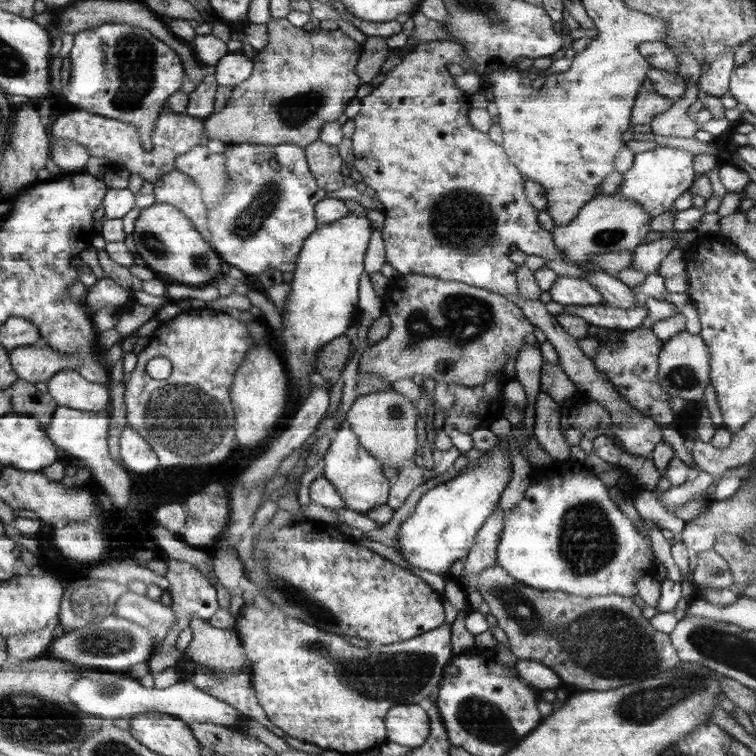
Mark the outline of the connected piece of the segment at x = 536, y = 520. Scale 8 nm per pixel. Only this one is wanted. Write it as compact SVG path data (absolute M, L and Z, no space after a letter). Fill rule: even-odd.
M560 466L560 472L550 470L550 474L538 481L535 479L531 485L526 489L525 496L522 500L508 512L505 513L503 518L503 531L497 548L496 562L498 565L506 569L510 576L513 576L517 581L526 583L528 586L542 589L545 591L562 591L567 592L573 596L580 596L583 598L593 598L602 596L624 596L632 599L636 596L637 588L636 583L644 576L654 577L656 574L656 566L654 566L654 560L652 560L652 549L650 548L650 537L646 534L642 534L638 530L638 526L632 522L620 508L616 508L616 504L612 502L612 498L608 496L608 488L606 484L596 478L594 474L590 474L588 470L576 470L576 468L566 468L566 466Z

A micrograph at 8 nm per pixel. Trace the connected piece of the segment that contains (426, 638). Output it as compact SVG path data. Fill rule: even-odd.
M272 604L272 609L267 612L254 605L244 605L240 608L234 630L243 642L257 699L270 722L284 730L294 744L307 748L345 754L374 749L386 740L384 716L389 714L390 709L397 705L420 704L424 699L434 698L446 676L445 667L456 655L450 643L452 624L394 644L372 640L366 647L356 647L350 644L347 637L306 624Z

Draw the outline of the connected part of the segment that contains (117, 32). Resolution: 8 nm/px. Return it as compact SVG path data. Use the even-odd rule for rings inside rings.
M108 23L77 32L68 56L70 78L62 100L79 110L133 124L141 144L151 149L153 130L166 98L182 86L185 68L177 51L148 29Z

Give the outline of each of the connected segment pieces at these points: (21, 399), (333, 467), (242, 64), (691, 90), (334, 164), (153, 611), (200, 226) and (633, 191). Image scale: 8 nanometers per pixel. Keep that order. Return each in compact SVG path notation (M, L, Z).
M21 379L13 387L6 389L5 392L12 403L12 412L33 416L42 426L49 424L53 412L58 406L58 403L49 393L40 392L34 384Z
M346 420L333 432L330 441L330 448L322 458L323 475L341 493L347 508L364 514L381 504L387 504L390 485L382 473L383 464L360 446L358 436Z
M229 52L215 64L214 76L222 86L238 86L244 82L253 71L253 62L250 57L240 52Z
M696 85L687 87L685 95L675 103L669 111L662 112L653 122L650 122L650 130L653 134L660 136L681 136L692 138L699 130L699 124L688 116L689 106L695 102L699 88Z
M318 139L305 148L305 157L317 183L323 189L329 192L344 186L343 161L336 146L330 146Z
M129 590L118 598L115 606L114 614L118 618L129 623L136 622L154 636L154 652L158 655L165 636L177 622L175 612L160 601L154 602L146 595L134 594Z
M171 170L154 183L154 196L158 203L174 205L182 209L195 224L194 228L210 239L207 206L202 200L202 189L188 175L179 170Z
M657 146L652 150L634 155L633 165L623 174L623 183L617 194L641 204L653 217L672 208L674 200L682 196L694 182L692 154L684 149Z

